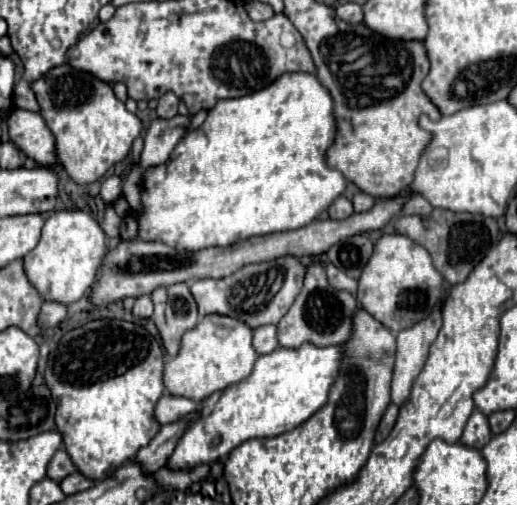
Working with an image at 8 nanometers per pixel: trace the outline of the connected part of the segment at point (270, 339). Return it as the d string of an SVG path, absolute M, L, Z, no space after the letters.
M266 324L260 326L254 334L254 348L258 354L268 354L274 348L278 348L278 338L276 338L276 326L274 324Z

